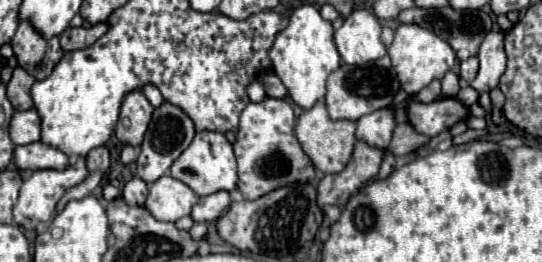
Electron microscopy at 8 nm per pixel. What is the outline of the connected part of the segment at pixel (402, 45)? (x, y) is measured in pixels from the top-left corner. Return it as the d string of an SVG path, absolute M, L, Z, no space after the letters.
M399 24L397 26L395 40L389 46L389 56L391 56L393 70L395 70L397 78L399 78L399 84L407 94L417 94L431 80L443 78L443 74L447 70L451 70L455 60L457 60L453 48L445 40L441 40L437 34L425 30L425 28L417 26L417 24Z

